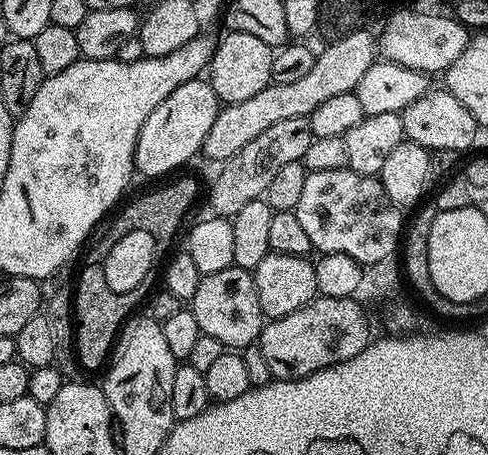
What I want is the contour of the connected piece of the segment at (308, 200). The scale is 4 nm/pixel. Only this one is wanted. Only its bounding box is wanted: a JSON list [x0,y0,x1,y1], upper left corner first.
[295,168,403,267]

